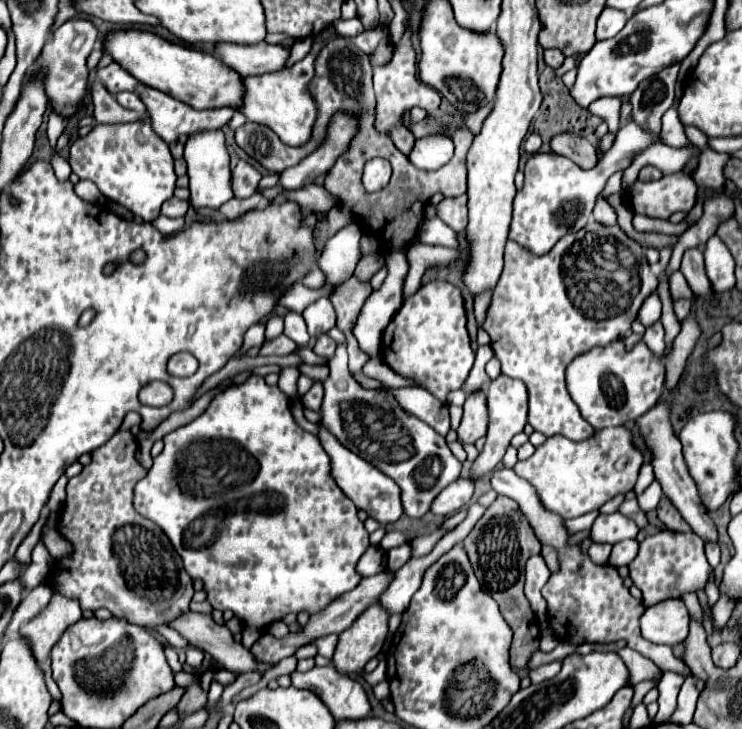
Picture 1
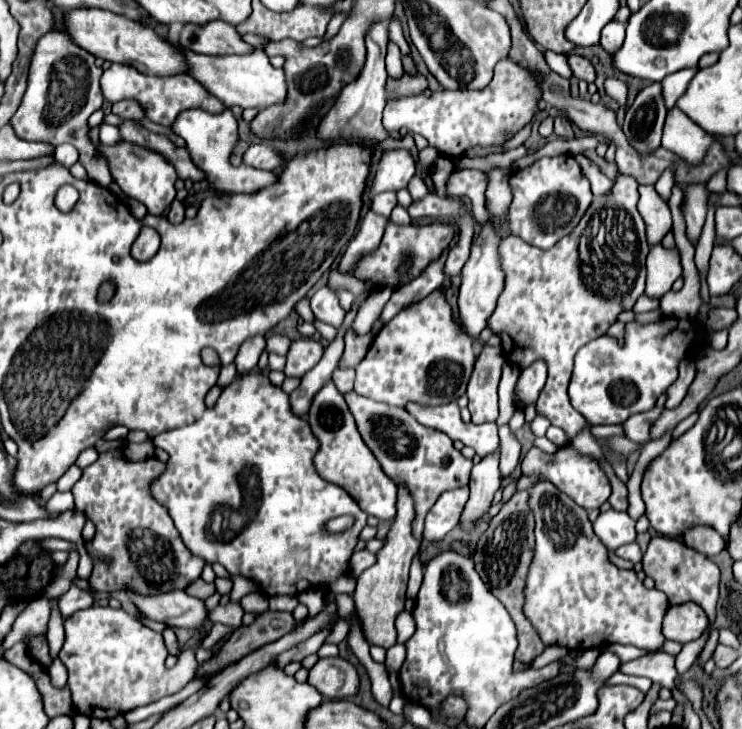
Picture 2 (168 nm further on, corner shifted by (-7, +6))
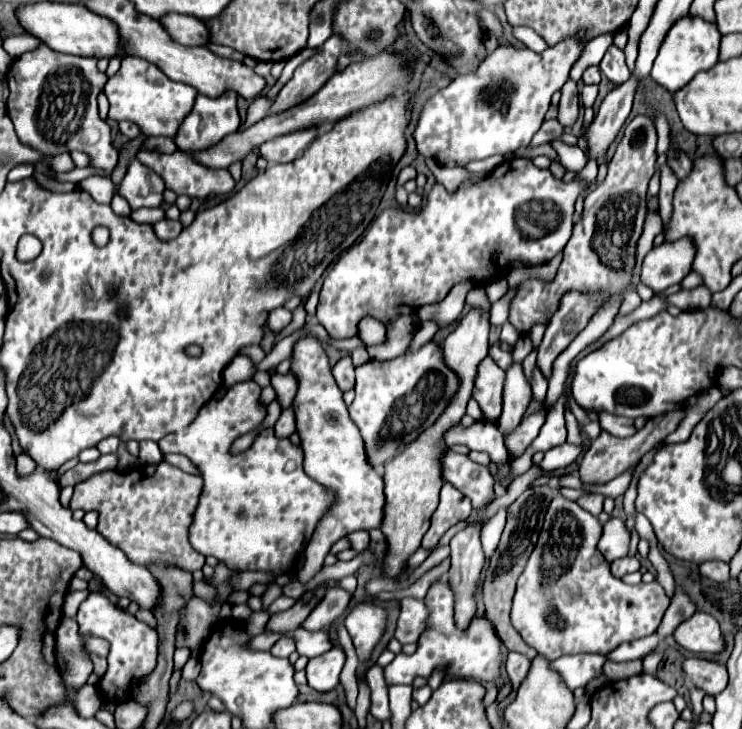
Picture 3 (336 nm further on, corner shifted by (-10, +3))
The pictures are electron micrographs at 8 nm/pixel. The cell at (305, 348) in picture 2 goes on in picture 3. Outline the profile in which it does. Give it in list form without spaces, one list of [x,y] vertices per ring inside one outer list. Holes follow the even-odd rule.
[[[285,373],[285,375],[273,375],[271,385],[277,391],[277,399],[281,401],[281,407],[287,407],[293,403],[295,393],[297,393],[297,377],[295,373]]]

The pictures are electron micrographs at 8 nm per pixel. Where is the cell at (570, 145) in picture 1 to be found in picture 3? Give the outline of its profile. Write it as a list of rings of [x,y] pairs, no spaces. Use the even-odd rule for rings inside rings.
[[[567,81],[561,89],[561,103],[559,103],[559,123],[563,127],[571,127],[579,117],[579,93],[575,81]]]

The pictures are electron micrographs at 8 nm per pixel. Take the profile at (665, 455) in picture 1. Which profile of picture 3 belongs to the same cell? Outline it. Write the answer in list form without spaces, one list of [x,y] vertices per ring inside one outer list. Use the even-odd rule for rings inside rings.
[[[599,415],[599,423],[601,423],[601,429],[605,429],[615,437],[631,437],[637,431],[631,419],[623,419],[617,415]]]

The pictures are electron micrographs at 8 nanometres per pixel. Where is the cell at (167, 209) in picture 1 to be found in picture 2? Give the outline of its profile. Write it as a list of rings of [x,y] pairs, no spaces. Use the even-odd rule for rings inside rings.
[[[174,200],[170,204],[170,210],[166,212],[166,218],[168,218],[170,224],[180,224],[184,220],[184,204],[178,202],[178,200]]]

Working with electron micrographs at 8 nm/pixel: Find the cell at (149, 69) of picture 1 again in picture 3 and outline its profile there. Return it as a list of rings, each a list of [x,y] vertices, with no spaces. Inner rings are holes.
[[[31,3],[23,5],[19,11],[19,21],[27,29],[27,33],[39,37],[47,47],[59,53],[71,53],[71,55],[81,55],[81,57],[121,57],[125,59],[125,47],[119,45],[119,29],[117,25],[103,17],[95,15],[91,9],[83,7],[81,3]]]

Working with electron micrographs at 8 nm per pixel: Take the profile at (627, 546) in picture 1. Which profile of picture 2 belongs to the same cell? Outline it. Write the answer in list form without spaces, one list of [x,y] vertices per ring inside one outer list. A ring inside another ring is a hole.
[[[636,542],[626,544],[626,546],[620,546],[618,550],[614,550],[614,554],[620,556],[620,558],[624,558],[624,560],[630,560],[630,562],[634,562],[634,564],[642,560],[642,552],[640,552],[640,546],[638,546]]]

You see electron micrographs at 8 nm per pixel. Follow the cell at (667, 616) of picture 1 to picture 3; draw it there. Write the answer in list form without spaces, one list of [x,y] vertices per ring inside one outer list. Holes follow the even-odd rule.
[[[697,611],[685,619],[673,633],[675,641],[693,653],[719,653],[723,649],[723,637],[719,623],[709,613]]]

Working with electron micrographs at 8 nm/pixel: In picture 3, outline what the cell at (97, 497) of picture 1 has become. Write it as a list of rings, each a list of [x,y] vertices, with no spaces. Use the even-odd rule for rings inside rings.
[[[161,461],[157,465],[137,465],[129,473],[101,471],[91,475],[83,483],[75,485],[71,509],[97,511],[97,531],[111,545],[125,551],[131,563],[143,567],[169,565],[193,573],[205,565],[205,557],[197,553],[187,539],[187,529],[201,489],[203,479]]]

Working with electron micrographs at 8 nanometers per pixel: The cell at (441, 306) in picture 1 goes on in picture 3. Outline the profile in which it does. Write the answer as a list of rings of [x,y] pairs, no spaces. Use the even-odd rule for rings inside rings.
[[[435,341],[425,343],[417,351],[407,347],[403,355],[389,359],[389,361],[371,359],[371,361],[359,365],[355,375],[357,375],[355,401],[349,407],[349,415],[363,435],[371,465],[381,473],[383,473],[383,465],[395,457],[395,453],[399,451],[401,445],[415,441],[423,431],[427,431],[427,427],[431,427],[443,415],[443,411],[447,409],[447,405],[453,401],[455,393],[459,391],[459,383],[461,383],[459,375],[445,363],[443,349]]]

